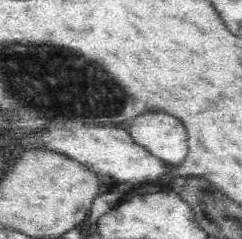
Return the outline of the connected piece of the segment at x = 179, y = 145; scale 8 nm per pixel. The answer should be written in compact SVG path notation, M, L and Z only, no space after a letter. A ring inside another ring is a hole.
M148 110L148 114L132 119L129 133L136 144L174 168L187 158L189 136L186 128L179 118L172 118L170 114Z

